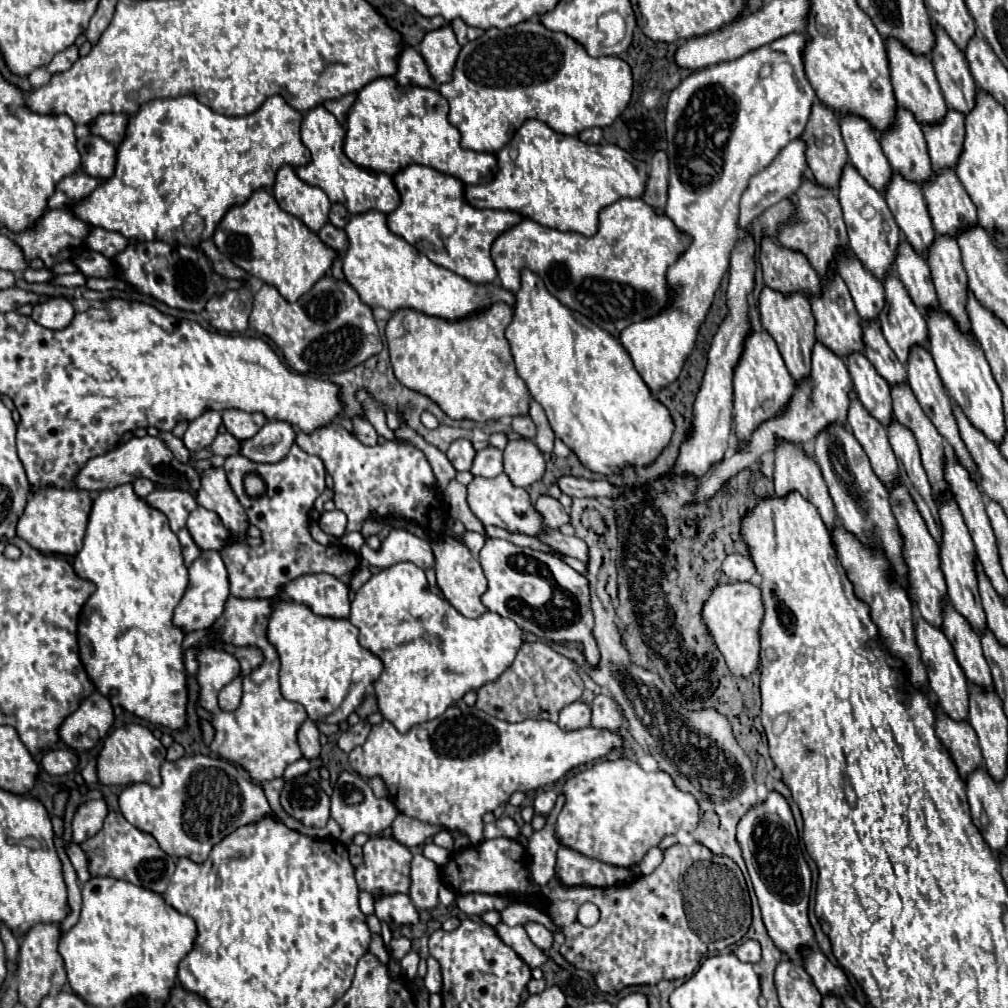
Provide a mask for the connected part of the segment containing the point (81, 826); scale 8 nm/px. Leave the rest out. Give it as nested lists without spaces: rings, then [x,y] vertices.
[[[89,800],[81,804],[73,816],[73,842],[81,844],[85,838],[91,838],[101,830],[105,816],[109,814],[105,800]]]

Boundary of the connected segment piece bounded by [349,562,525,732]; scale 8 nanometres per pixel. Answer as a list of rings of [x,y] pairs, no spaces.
[[[399,562],[399,564],[391,566],[391,568],[385,568],[385,570],[379,570],[377,574],[373,574],[373,576],[369,578],[369,582],[367,582],[365,586],[361,586],[361,588],[355,592],[355,598],[353,598],[353,602],[351,602],[351,616],[349,616],[349,620],[359,628],[359,644],[361,644],[363,648],[371,650],[373,654],[377,654],[377,656],[383,660],[383,666],[385,666],[385,668],[383,668],[383,674],[381,674],[379,680],[373,684],[373,686],[375,686],[375,696],[377,696],[379,710],[381,710],[383,718],[389,720],[389,722],[391,722],[397,730],[401,730],[401,732],[407,732],[407,730],[409,730],[411,726],[415,726],[415,724],[421,724],[421,722],[427,722],[427,720],[433,720],[433,718],[441,716],[451,704],[455,704],[457,700],[461,700],[465,692],[469,692],[469,690],[479,690],[485,682],[491,682],[493,678],[499,678],[501,672],[511,666],[511,662],[513,662],[513,658],[515,658],[515,652],[519,650],[519,646],[523,644],[523,638],[525,638],[525,632],[523,632],[521,628],[517,628],[513,620],[503,618],[503,616],[499,616],[499,614],[495,614],[495,612],[485,612],[485,614],[483,614],[481,618],[477,618],[477,620],[465,618],[465,616],[463,616],[461,612],[457,612],[445,598],[441,598],[441,596],[437,596],[437,594],[433,594],[433,592],[429,590],[425,572],[423,572],[419,566],[415,566],[413,562]]]

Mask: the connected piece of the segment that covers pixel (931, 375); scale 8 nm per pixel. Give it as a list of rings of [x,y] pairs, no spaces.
[[[915,346],[915,348],[911,350],[909,362],[907,362],[907,374],[909,374],[909,388],[913,390],[913,394],[915,394],[917,402],[921,404],[923,412],[929,416],[929,420],[933,422],[933,426],[937,428],[937,432],[939,432],[939,434],[947,440],[947,444],[953,448],[953,454],[955,454],[957,462],[967,468],[971,480],[977,480],[977,478],[979,478],[977,464],[973,462],[969,450],[965,448],[965,444],[963,444],[963,440],[961,440],[961,436],[959,436],[959,428],[957,428],[957,422],[955,422],[955,416],[953,416],[953,400],[949,398],[949,394],[947,394],[947,390],[945,390],[945,386],[943,386],[943,382],[941,382],[941,378],[939,378],[939,374],[937,374],[935,362],[933,362],[929,350],[925,350],[925,348],[921,348],[921,346]]]

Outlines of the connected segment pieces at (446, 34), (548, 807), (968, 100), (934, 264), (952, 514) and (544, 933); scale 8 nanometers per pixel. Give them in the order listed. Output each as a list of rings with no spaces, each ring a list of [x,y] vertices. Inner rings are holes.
[[[445,26],[425,34],[419,52],[427,64],[427,70],[435,84],[445,84],[453,78],[453,66],[461,46],[455,40],[453,28]]]
[[[545,790],[545,792],[541,792],[541,794],[535,798],[535,802],[533,802],[533,806],[535,806],[535,814],[543,814],[543,816],[547,816],[547,814],[553,810],[555,800],[557,800],[557,794],[555,794],[553,790]]]
[[[935,24],[935,48],[931,62],[941,84],[949,110],[969,114],[977,102],[977,84],[965,60],[965,54],[953,44],[953,40]]]
[[[937,236],[929,250],[927,264],[931,268],[941,308],[957,322],[957,328],[963,334],[971,334],[971,322],[965,308],[969,284],[965,268],[961,264],[961,252],[957,242],[949,236]]]
[[[939,506],[939,514],[941,514],[941,524],[943,524],[943,544],[941,544],[941,568],[947,580],[947,588],[949,588],[949,600],[953,604],[953,608],[967,618],[967,622],[971,624],[971,628],[977,634],[985,632],[985,612],[981,606],[981,598],[979,598],[979,590],[977,590],[977,572],[975,572],[975,546],[973,540],[967,532],[967,526],[963,522],[961,510],[959,506]]]
[[[529,922],[529,924],[525,924],[525,930],[527,930],[529,938],[533,940],[533,944],[535,944],[537,948],[541,948],[541,950],[545,950],[545,952],[551,948],[551,944],[553,944],[553,934],[551,934],[545,926],[535,924],[535,922]]]

